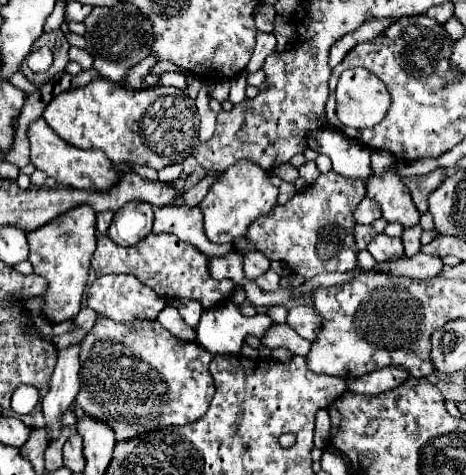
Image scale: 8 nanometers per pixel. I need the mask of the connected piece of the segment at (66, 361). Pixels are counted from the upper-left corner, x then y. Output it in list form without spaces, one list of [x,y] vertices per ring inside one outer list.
[[[79,343],[59,351],[57,365],[49,379],[49,393],[43,399],[43,413],[49,429],[49,439],[61,433],[61,415],[79,393]]]

